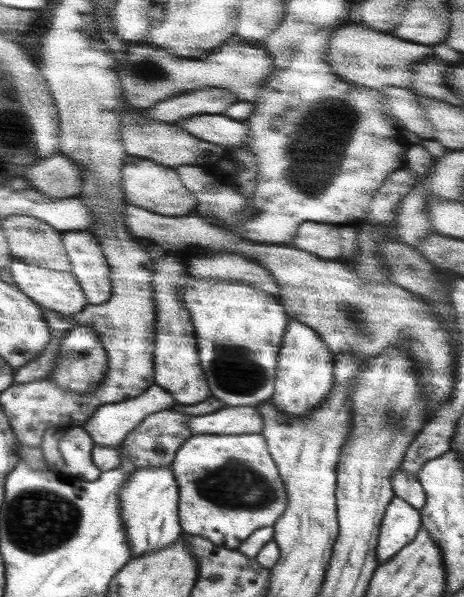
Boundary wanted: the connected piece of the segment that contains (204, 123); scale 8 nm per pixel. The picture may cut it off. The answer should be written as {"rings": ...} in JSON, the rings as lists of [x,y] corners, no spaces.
{"rings":[[[222,114],[195,115],[175,124],[206,142],[222,146],[227,151],[231,148],[242,148],[244,138],[250,134],[248,126],[242,124],[242,121],[232,120]]]}

